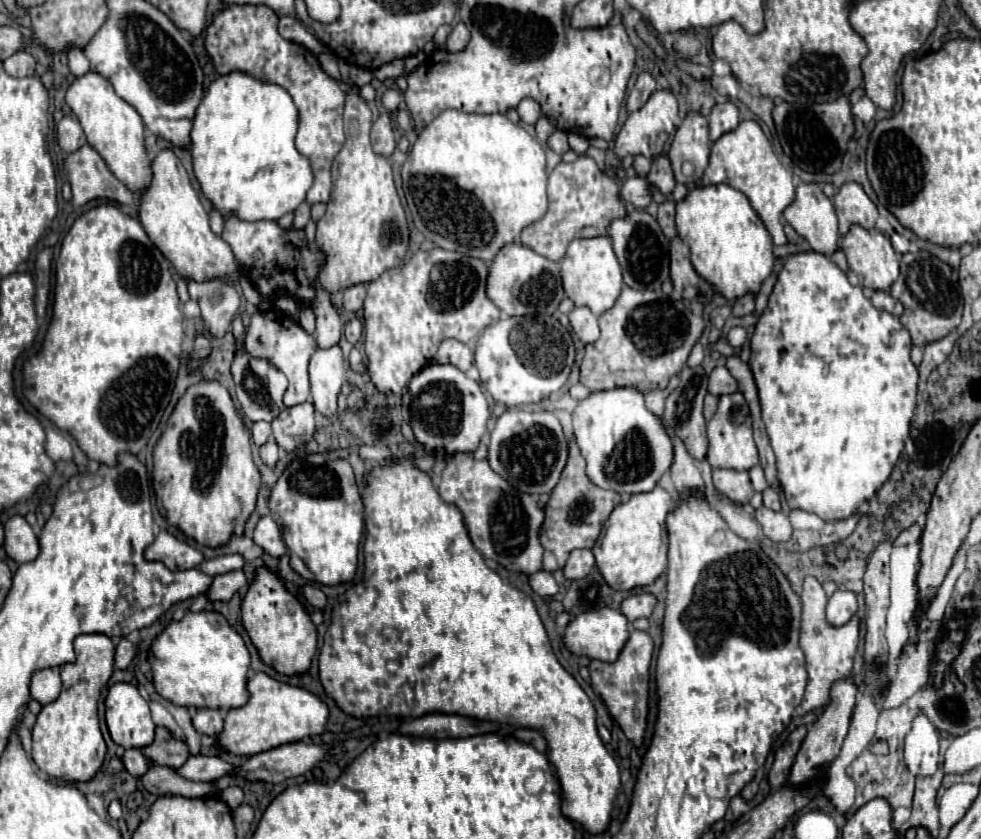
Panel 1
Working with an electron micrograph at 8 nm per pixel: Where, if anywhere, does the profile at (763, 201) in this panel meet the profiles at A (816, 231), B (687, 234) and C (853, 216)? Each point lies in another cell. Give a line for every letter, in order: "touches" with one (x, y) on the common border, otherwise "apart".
A: touches (787, 206)
B: touches (749, 203)
C: apart

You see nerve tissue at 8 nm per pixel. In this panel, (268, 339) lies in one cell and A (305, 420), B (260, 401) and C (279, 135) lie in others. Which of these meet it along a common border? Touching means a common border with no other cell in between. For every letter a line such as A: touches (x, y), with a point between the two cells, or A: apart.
A: touches (297, 404)
B: touches (274, 366)
C: apart

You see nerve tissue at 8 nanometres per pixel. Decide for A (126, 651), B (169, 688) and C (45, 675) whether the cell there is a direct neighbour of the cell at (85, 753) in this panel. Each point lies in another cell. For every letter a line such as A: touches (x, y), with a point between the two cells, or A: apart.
A: touches (114, 655)
B: apart
C: touches (61, 687)

